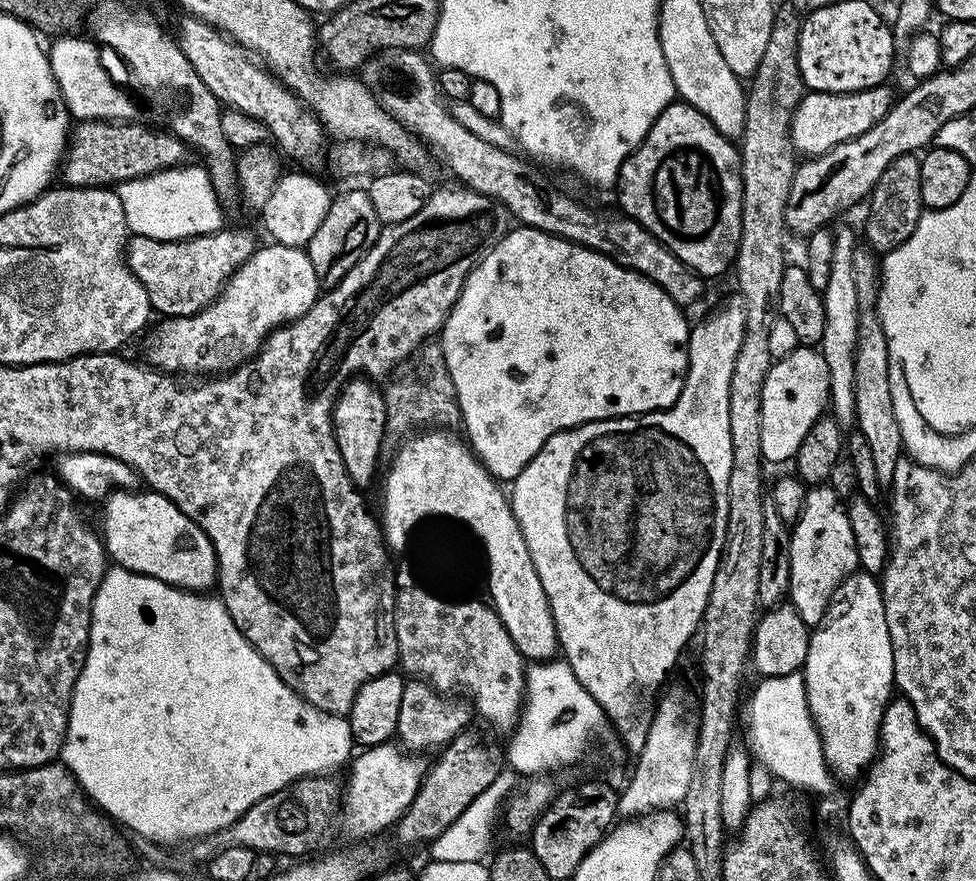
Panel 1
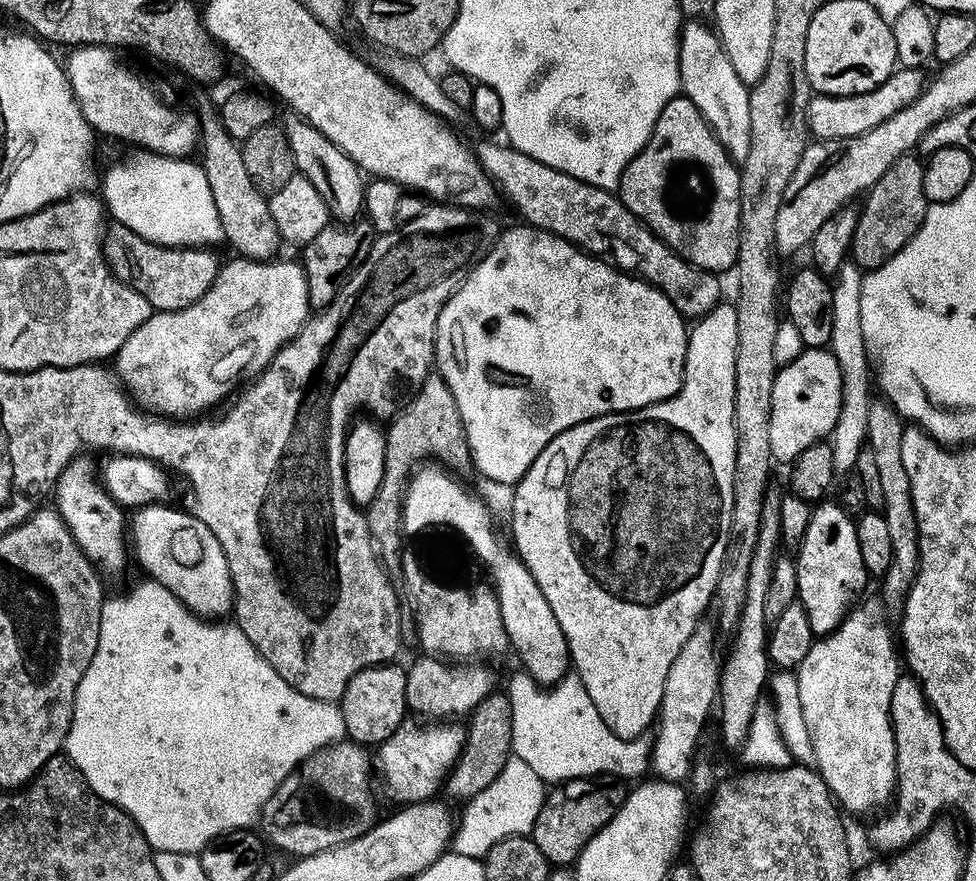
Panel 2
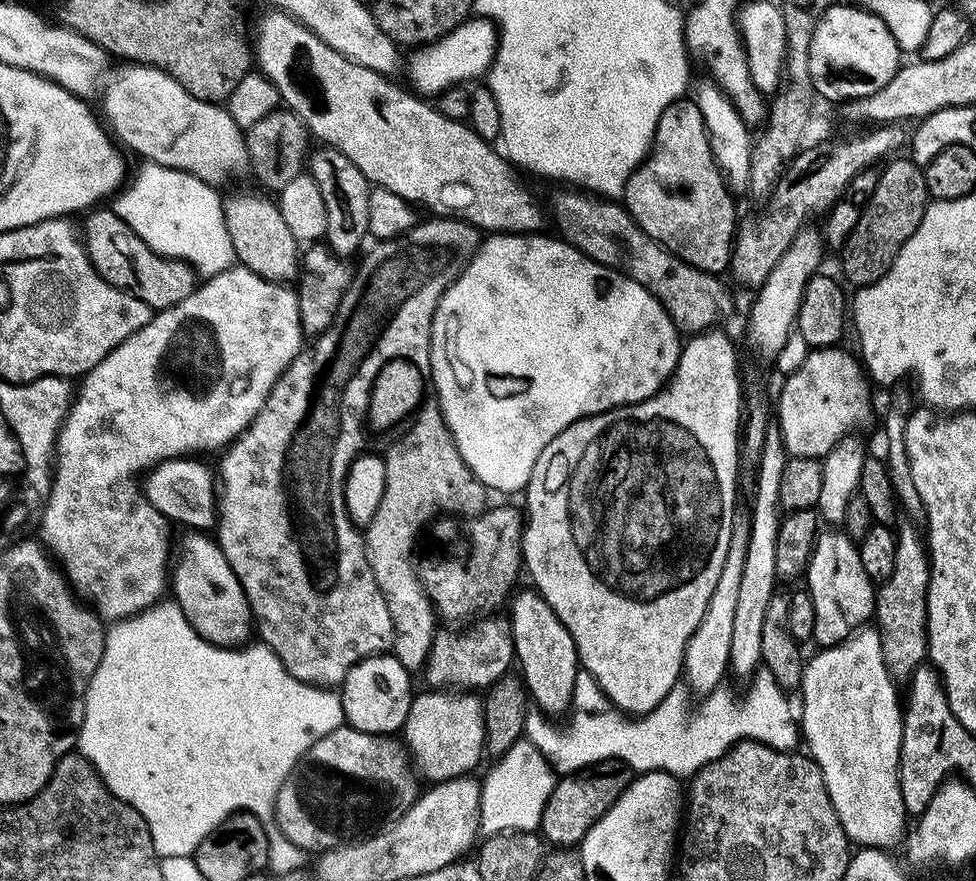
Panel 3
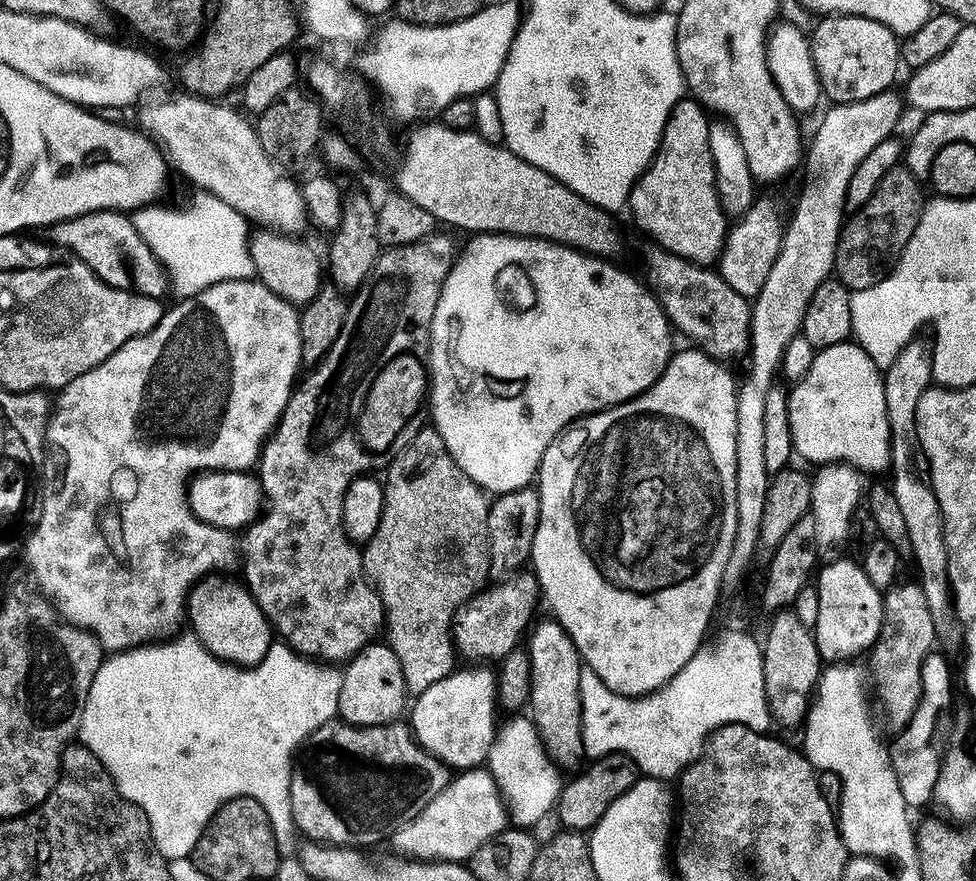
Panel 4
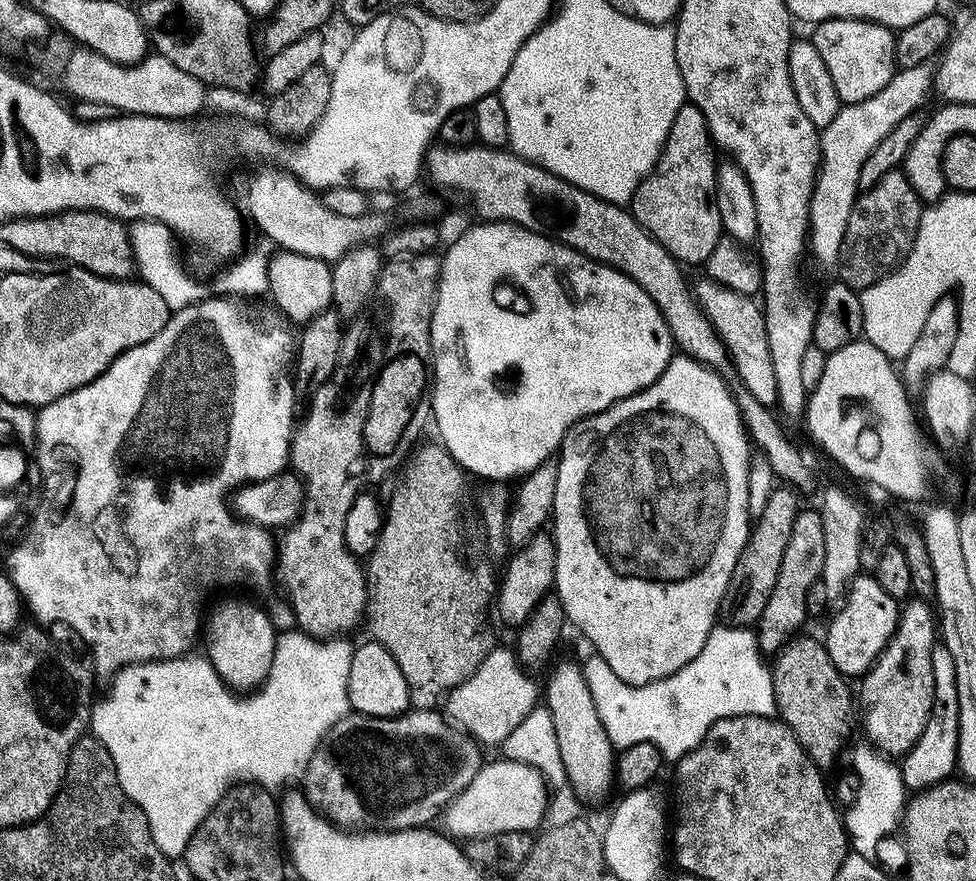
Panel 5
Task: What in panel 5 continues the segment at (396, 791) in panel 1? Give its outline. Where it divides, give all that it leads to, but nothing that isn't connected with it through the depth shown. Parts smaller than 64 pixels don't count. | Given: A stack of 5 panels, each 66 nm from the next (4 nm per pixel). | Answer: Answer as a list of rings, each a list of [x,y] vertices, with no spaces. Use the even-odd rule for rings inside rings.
[[[493,647],[478,666],[478,670],[474,670],[474,674],[466,678],[466,682],[448,693],[443,701],[443,711],[457,729],[463,730],[481,745],[503,745],[506,737],[532,713],[541,699],[541,685],[536,685],[532,676],[535,675],[521,669],[520,659],[511,647]]]

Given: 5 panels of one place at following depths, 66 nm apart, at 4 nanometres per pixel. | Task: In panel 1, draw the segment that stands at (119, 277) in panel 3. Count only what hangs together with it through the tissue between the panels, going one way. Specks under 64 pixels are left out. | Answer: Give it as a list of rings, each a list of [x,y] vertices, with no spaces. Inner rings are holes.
[[[231,226],[188,240],[159,240],[132,234],[128,237],[126,259],[129,270],[142,282],[153,309],[161,317],[193,316],[216,301],[228,279],[251,258],[257,247],[258,241],[246,229]]]

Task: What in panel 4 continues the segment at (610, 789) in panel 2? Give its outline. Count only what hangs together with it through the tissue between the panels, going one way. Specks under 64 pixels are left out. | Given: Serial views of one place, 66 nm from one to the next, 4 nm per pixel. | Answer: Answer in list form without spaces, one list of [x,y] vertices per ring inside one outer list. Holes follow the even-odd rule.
[[[614,752],[601,756],[591,761],[592,765],[588,769],[577,771],[572,781],[565,783],[560,790],[560,799],[556,802],[555,815],[560,815],[560,820],[565,829],[568,830],[591,830],[606,813],[607,808],[616,798],[621,798],[622,794],[634,786],[636,780],[641,778],[640,765],[633,756],[626,755],[625,752]]]

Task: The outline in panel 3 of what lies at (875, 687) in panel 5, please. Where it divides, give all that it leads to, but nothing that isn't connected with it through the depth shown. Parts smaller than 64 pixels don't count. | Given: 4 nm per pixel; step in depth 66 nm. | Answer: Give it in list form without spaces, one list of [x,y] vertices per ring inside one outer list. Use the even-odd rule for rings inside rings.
[[[897,535],[894,568],[891,570],[890,578],[877,587],[874,613],[883,661],[894,678],[911,677],[916,668],[925,663],[928,655],[926,594],[931,577],[925,541],[921,537],[919,540],[916,536]]]

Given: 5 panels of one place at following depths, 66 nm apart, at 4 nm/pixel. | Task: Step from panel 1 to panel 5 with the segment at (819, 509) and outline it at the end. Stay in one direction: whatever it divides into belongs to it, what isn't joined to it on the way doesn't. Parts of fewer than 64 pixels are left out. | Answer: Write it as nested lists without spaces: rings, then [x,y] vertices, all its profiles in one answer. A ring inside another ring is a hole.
[[[860,574],[848,585],[840,609],[831,613],[828,633],[822,636],[822,643],[829,652],[830,662],[845,678],[860,678],[882,654],[889,638],[894,634],[900,616],[898,601],[882,586],[878,586],[875,575]]]

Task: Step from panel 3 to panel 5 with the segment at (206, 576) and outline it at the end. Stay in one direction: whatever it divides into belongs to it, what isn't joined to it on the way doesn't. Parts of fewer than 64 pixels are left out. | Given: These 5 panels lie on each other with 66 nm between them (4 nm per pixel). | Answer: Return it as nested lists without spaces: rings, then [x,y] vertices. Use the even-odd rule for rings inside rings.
[[[224,600],[212,612],[212,617],[207,617],[202,628],[202,648],[207,660],[212,663],[214,670],[223,678],[225,684],[233,690],[252,690],[264,683],[268,677],[270,666],[274,662],[274,650],[278,629],[272,622],[272,617],[256,604],[248,600]]]

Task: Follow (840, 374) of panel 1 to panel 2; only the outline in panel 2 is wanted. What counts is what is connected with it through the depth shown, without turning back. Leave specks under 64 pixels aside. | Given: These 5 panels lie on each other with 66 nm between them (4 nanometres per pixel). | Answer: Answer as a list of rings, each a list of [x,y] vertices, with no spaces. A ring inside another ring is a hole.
[[[852,262],[841,265],[838,279],[832,284],[832,325],[830,326],[830,350],[842,370],[842,410],[838,422],[832,427],[830,443],[834,454],[834,470],[837,474],[851,473],[858,462],[858,454],[866,447],[868,438],[868,412],[874,397],[868,387],[874,380],[868,377],[870,357],[862,338],[862,279],[861,269]]]

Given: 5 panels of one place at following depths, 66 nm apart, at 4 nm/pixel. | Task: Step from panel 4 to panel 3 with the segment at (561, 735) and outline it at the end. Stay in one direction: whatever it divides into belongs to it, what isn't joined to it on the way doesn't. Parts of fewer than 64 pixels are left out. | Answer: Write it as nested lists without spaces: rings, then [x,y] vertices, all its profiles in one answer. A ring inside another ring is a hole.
[[[535,590],[519,592],[517,591],[510,600],[510,608],[512,604],[512,616],[510,615],[512,641],[516,647],[514,660],[518,668],[520,664],[518,672],[523,679],[531,703],[545,716],[557,718],[556,716],[562,715],[564,711],[567,713],[573,707],[572,698],[575,696],[575,678],[581,670],[580,659],[574,646],[574,638],[570,638],[570,630],[566,630],[566,626],[562,626],[558,614],[554,614],[552,607],[544,601],[544,597],[539,592]]]

